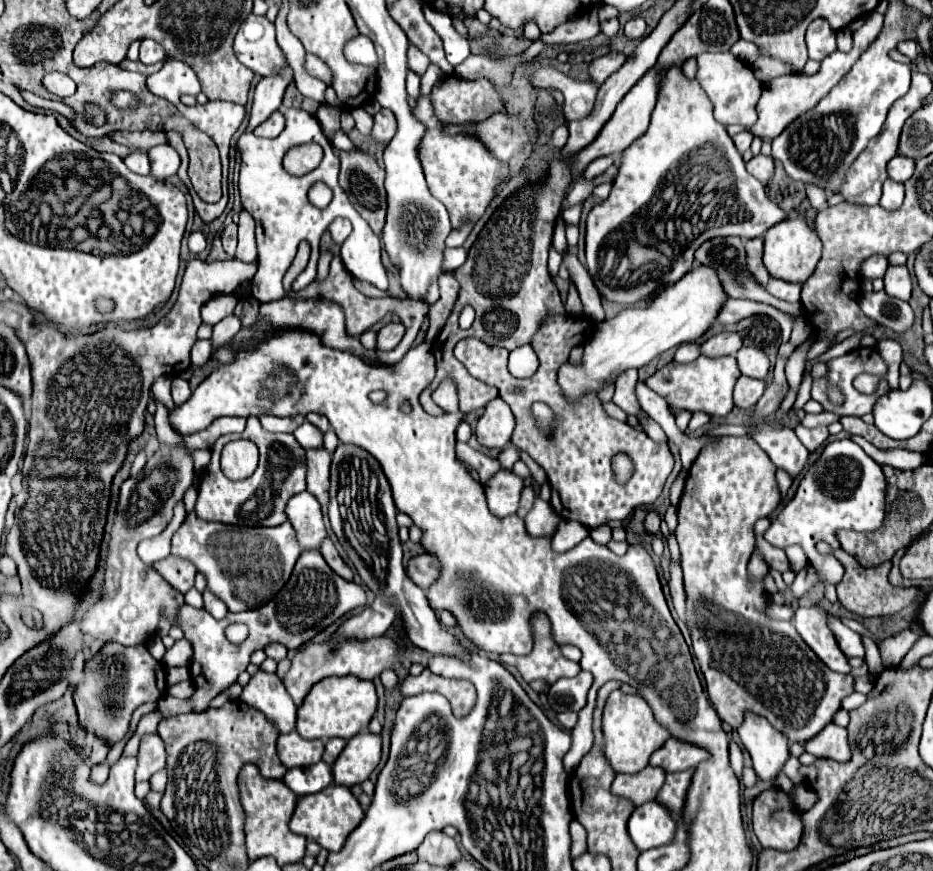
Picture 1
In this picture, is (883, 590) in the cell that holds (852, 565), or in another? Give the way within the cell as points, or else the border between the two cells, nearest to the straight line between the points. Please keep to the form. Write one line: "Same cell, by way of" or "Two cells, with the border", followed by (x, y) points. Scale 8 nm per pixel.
Same cell, by way of (860, 584)

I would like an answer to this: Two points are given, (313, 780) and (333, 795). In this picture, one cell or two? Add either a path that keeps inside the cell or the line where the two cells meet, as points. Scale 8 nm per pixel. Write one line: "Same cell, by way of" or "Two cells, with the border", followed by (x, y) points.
Two cells, with the border (297, 797), (307, 796), (308, 794), (315, 794), (316, 792), (320, 792), (320, 790), (324, 790), (326, 786), (329, 786), (331, 783), (333, 783)

